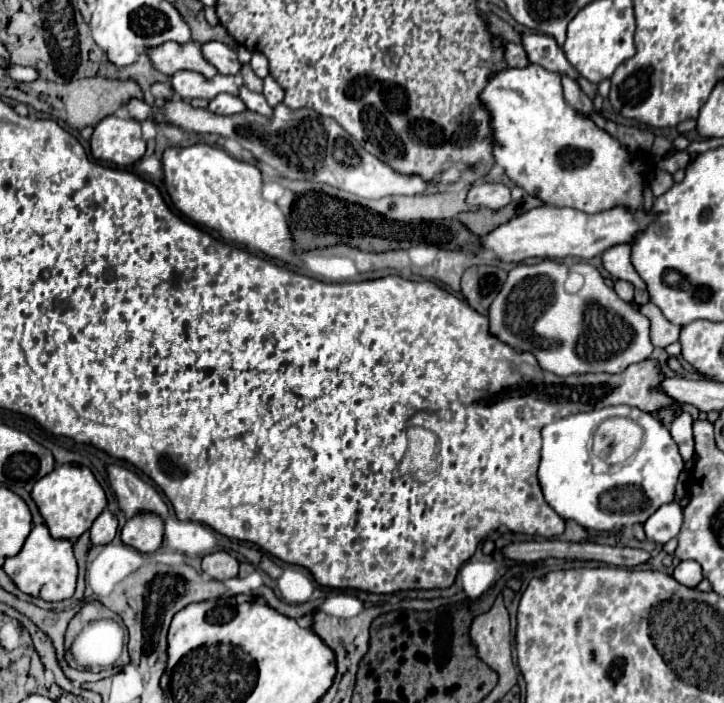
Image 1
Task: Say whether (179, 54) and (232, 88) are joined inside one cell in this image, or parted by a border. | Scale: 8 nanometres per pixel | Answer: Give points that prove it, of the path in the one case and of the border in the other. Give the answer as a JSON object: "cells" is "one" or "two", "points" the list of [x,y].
{"cells":"two","points":[[171,76],[174,75],[174,73],[177,73],[178,71],[190,70],[202,73],[204,77],[212,78],[215,77],[219,72]]}

